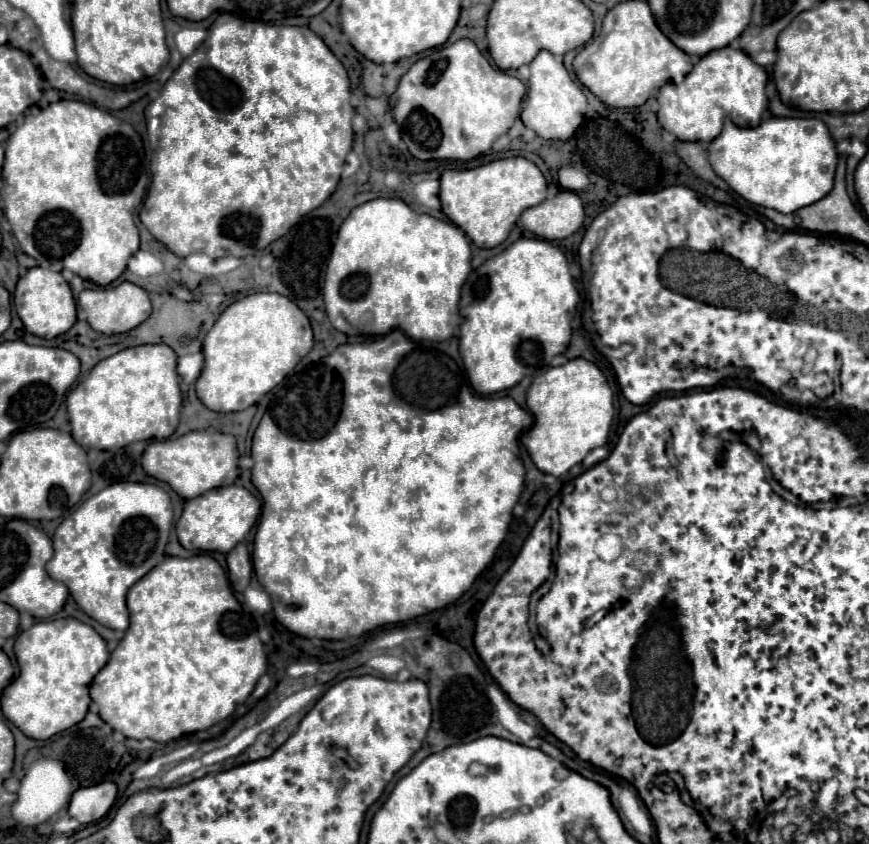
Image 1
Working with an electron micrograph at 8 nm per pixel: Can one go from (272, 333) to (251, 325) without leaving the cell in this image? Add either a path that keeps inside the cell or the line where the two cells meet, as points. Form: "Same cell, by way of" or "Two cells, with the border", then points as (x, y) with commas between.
Same cell, by way of (262, 329)

